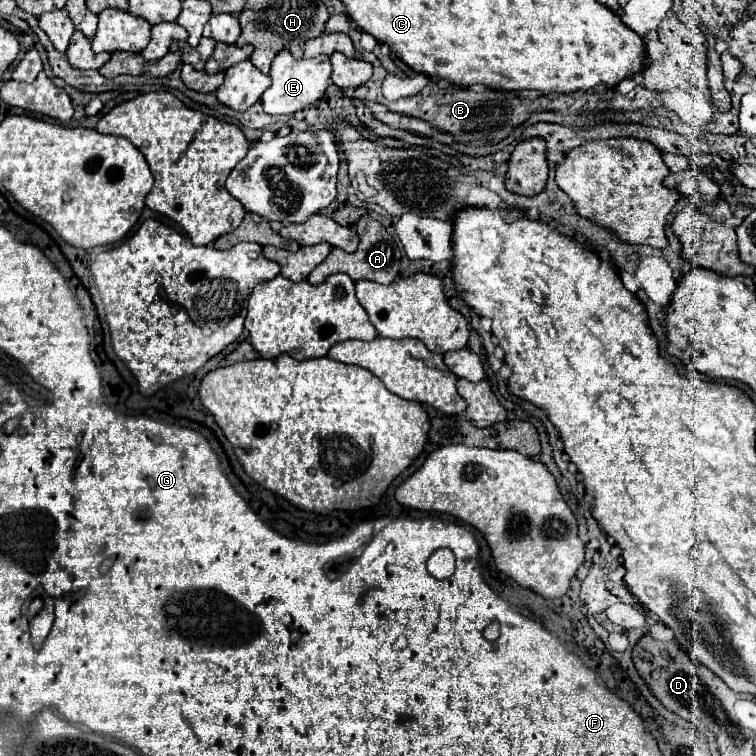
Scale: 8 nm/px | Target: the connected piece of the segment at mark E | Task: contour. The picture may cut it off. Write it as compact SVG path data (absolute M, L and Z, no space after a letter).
M283 50L273 60L269 76L273 84L261 96L263 110L267 114L295 114L297 110L303 110L325 96L325 90L331 84L331 62L329 56L295 60L287 50Z

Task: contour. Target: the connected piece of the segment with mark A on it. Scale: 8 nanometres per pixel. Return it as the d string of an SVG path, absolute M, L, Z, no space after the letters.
M363 214L361 220L355 224L357 228L357 236L359 236L359 248L353 254L347 254L339 248L333 248L331 254L309 274L309 282L311 284L323 284L327 276L331 274L339 274L345 272L351 280L373 280L379 284L391 284L397 276L399 276L399 262L401 262L401 252L397 248L397 244L393 242L391 234L369 214Z

